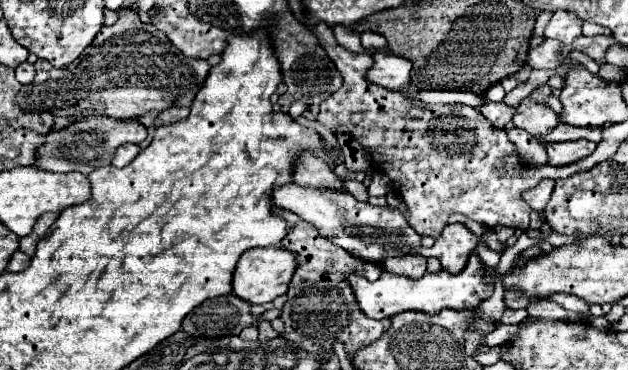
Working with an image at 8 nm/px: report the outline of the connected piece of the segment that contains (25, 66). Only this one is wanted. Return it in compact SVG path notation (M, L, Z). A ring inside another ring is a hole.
M22 62L18 68L16 68L16 80L20 82L20 84L30 84L32 80L34 80L34 64L30 64L30 62Z

